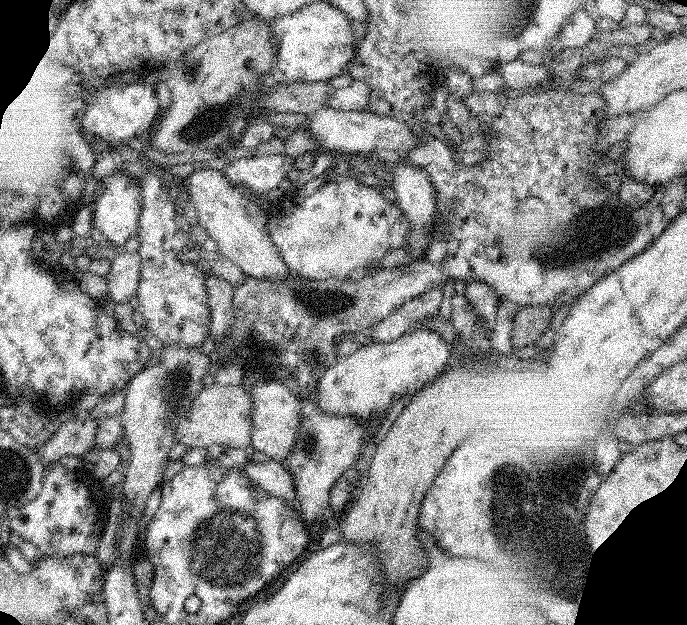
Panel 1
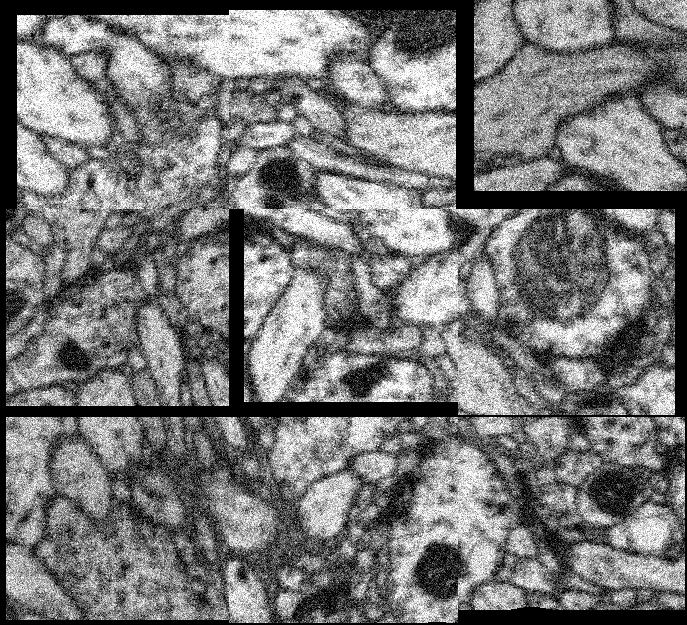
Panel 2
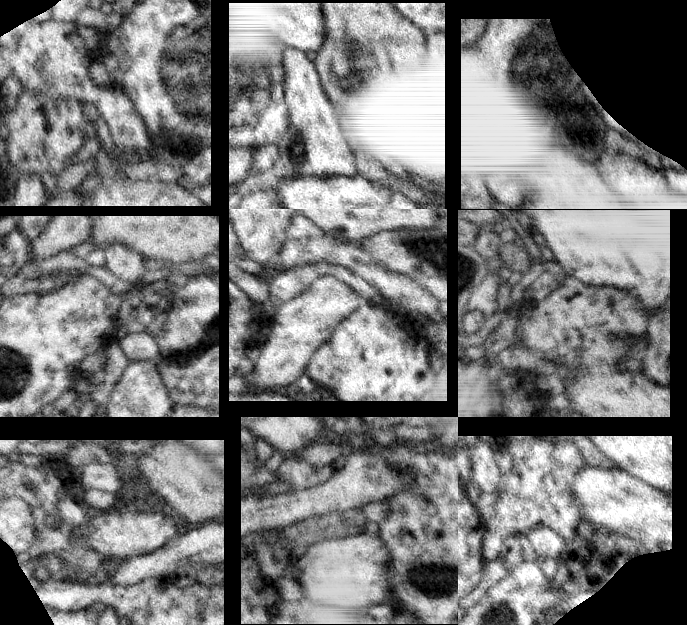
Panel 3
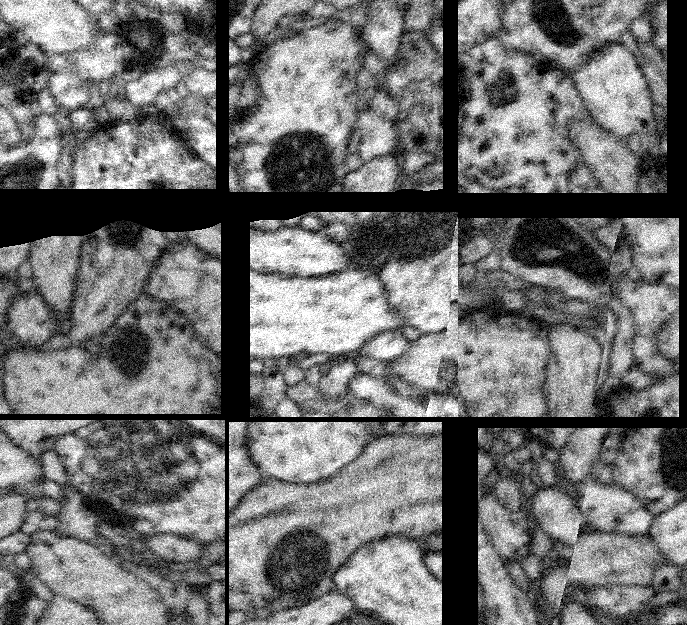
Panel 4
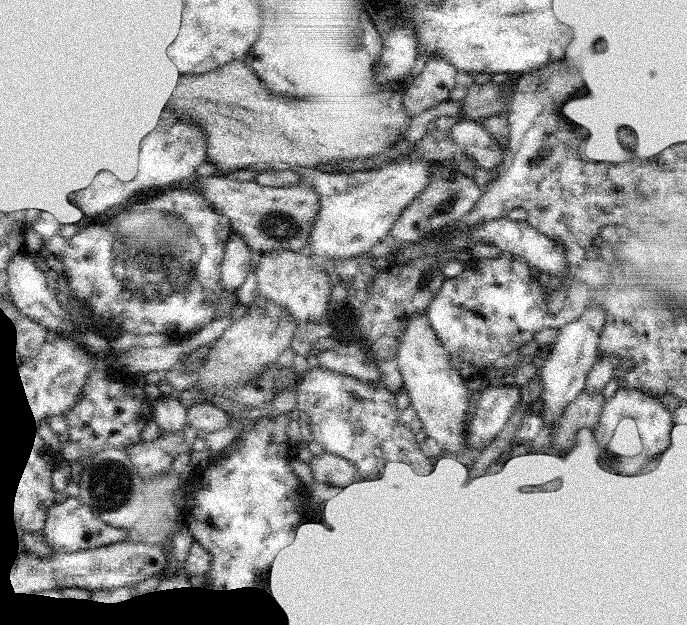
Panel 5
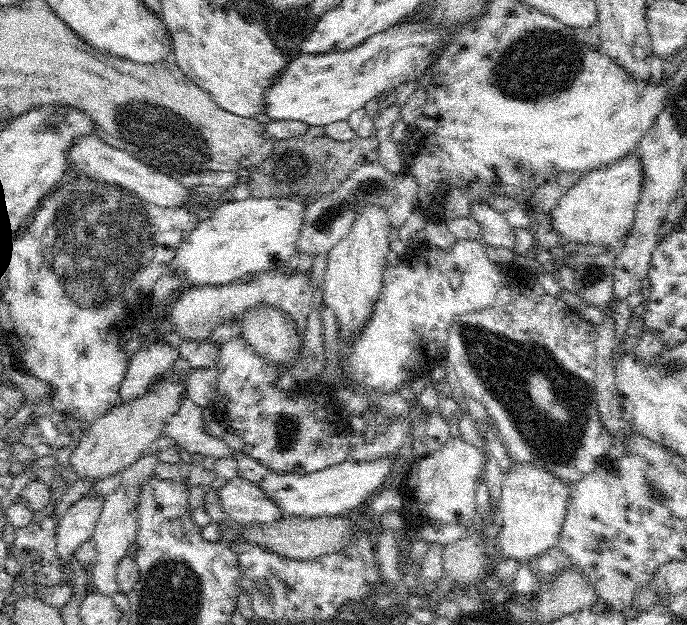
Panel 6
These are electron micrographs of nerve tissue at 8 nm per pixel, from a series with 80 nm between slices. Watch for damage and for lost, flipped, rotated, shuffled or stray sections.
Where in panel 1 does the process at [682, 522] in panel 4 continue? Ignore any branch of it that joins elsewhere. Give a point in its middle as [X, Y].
[116, 215]

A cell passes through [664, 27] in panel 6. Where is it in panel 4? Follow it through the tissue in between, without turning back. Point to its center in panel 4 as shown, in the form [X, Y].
[31, 320]

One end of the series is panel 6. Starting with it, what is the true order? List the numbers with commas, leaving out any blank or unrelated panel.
6, 4, 3, 2, 5, 1

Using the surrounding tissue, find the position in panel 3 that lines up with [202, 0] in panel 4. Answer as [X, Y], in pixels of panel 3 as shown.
[516, 323]

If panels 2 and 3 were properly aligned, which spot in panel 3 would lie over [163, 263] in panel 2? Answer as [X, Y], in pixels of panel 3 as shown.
[453, 427]

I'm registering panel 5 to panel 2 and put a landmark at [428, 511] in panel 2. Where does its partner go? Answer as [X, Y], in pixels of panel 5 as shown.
[278, 517]

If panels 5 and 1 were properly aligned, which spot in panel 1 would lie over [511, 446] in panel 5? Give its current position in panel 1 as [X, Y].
[231, 142]

